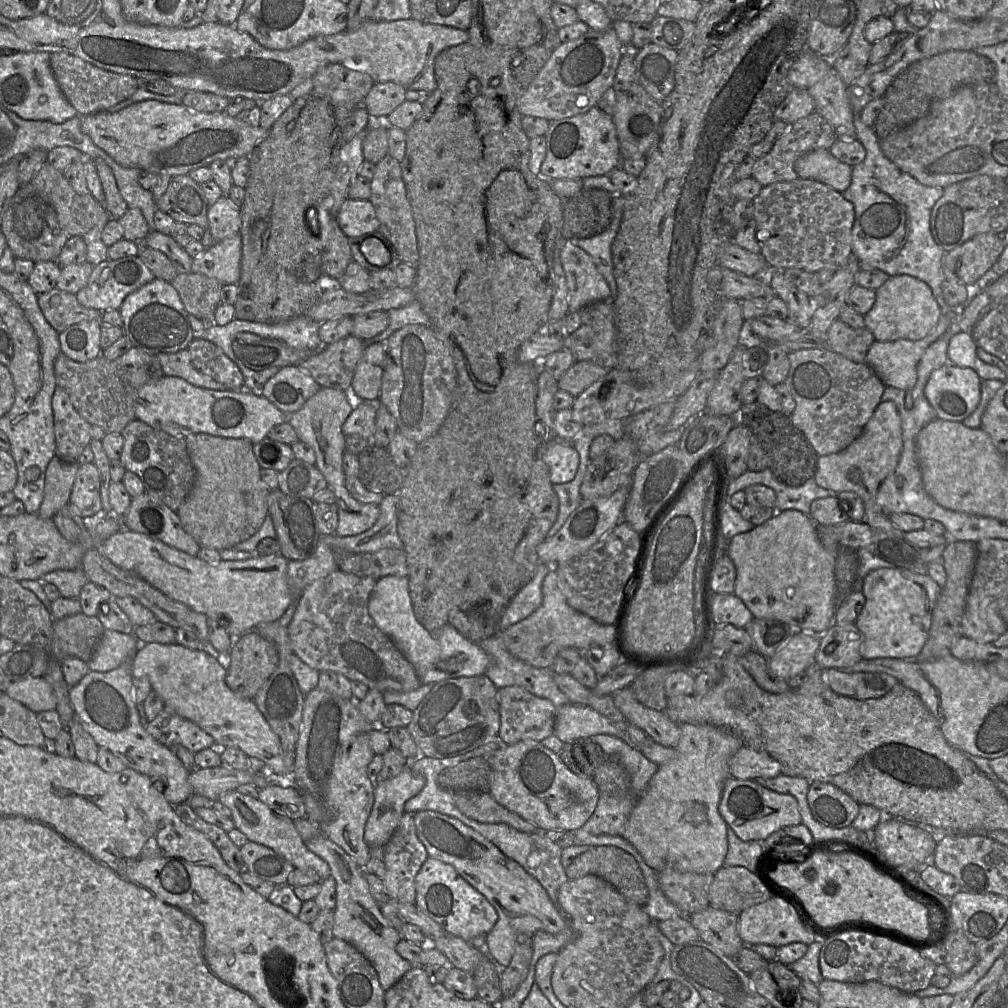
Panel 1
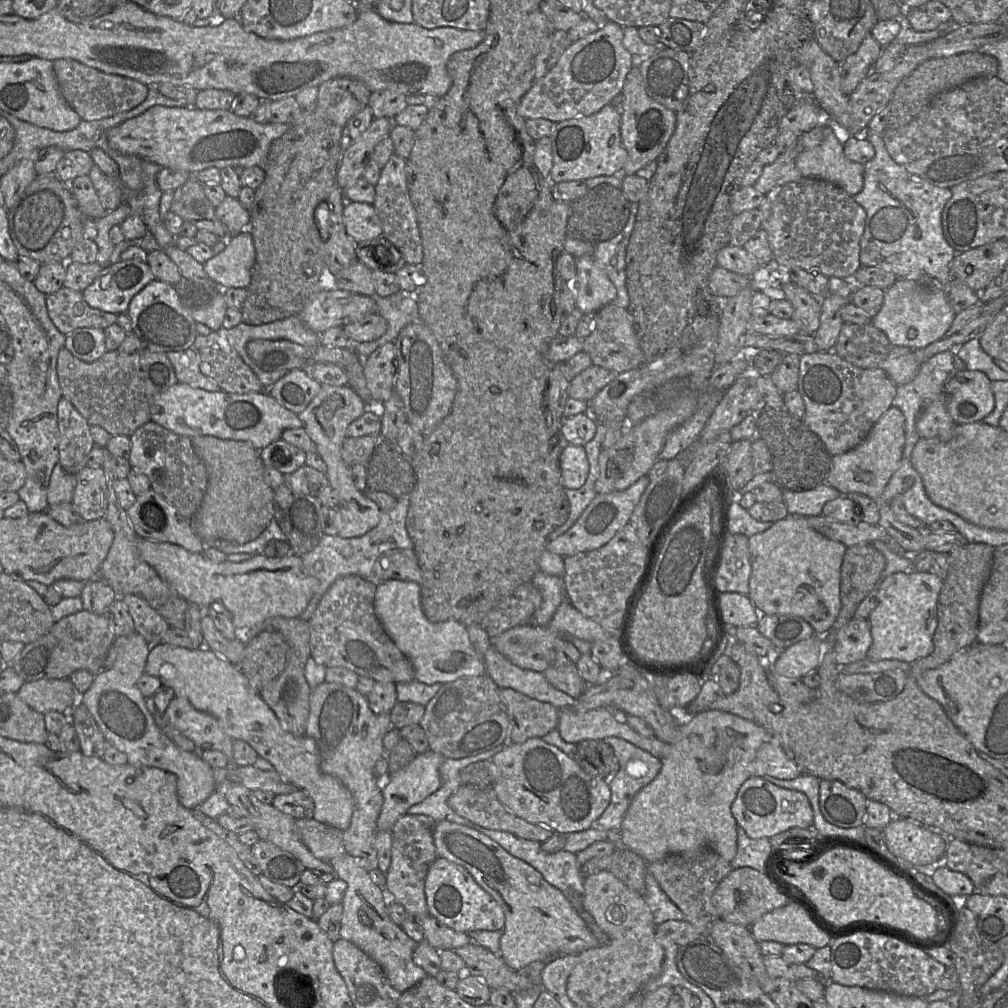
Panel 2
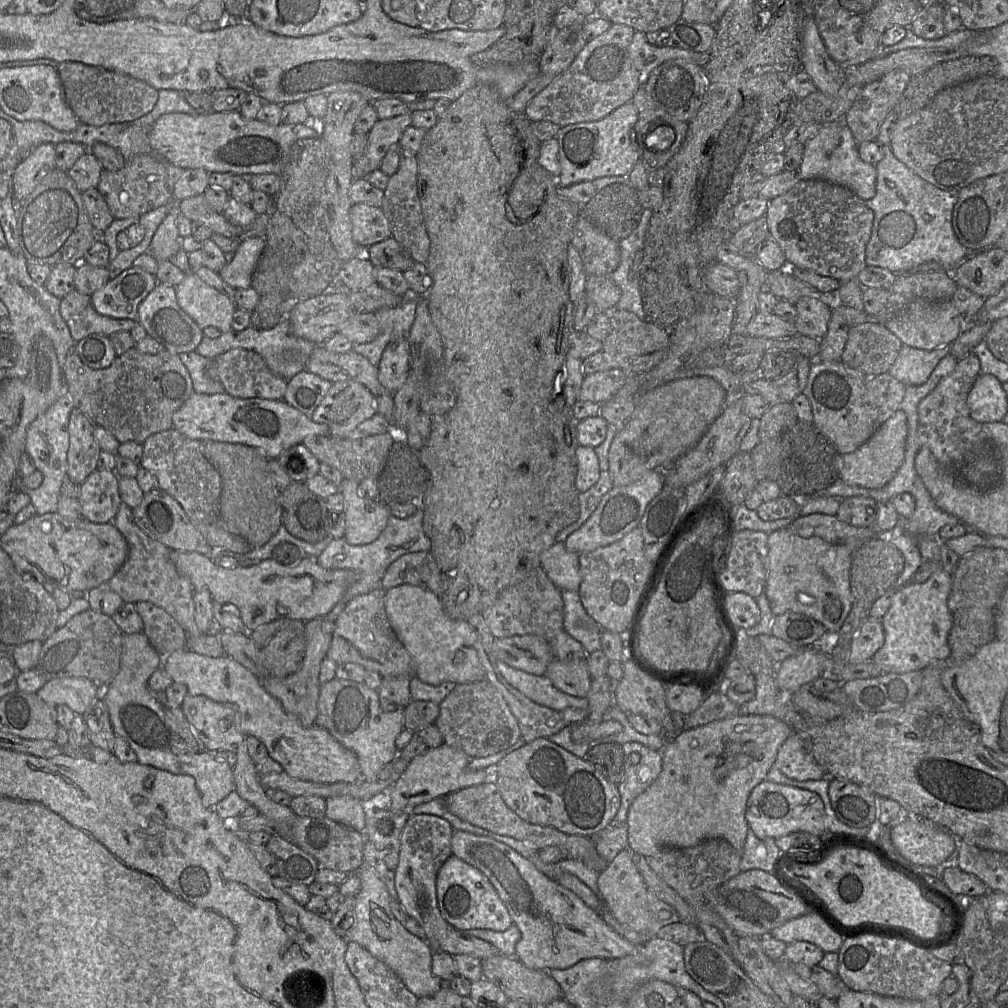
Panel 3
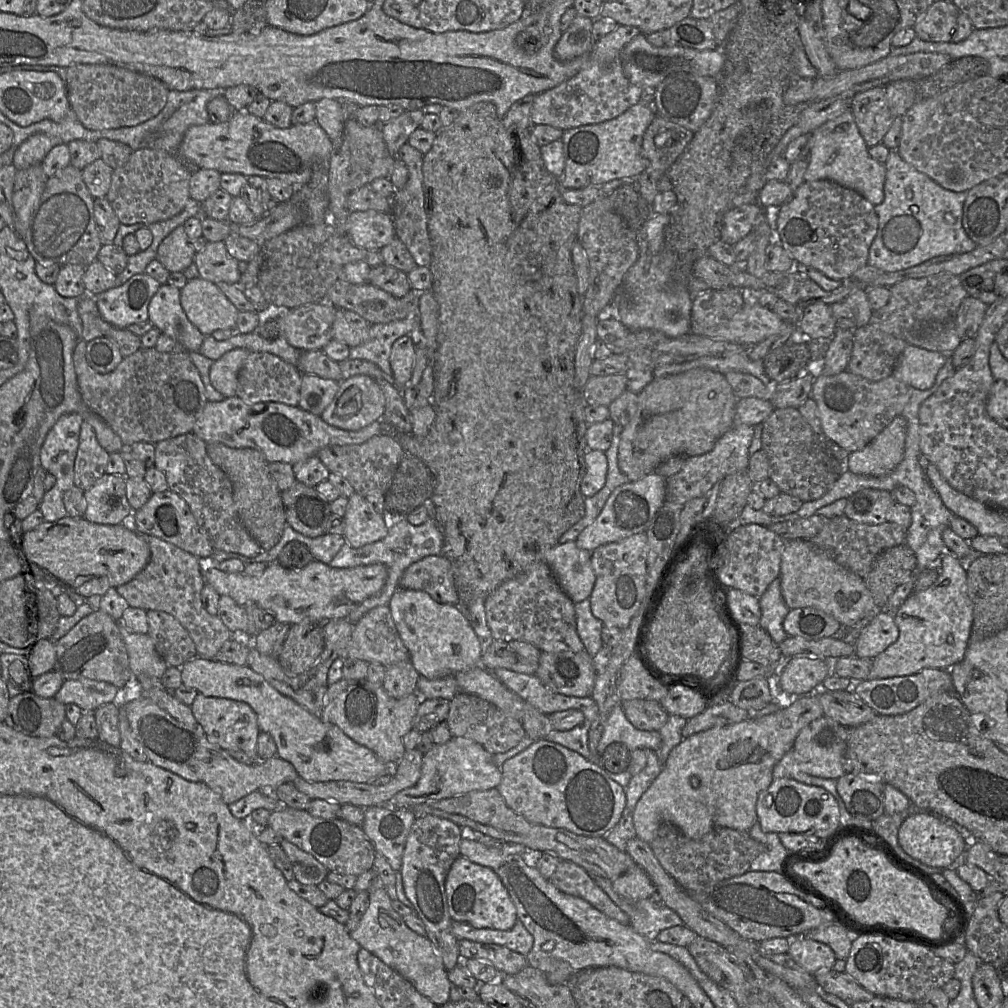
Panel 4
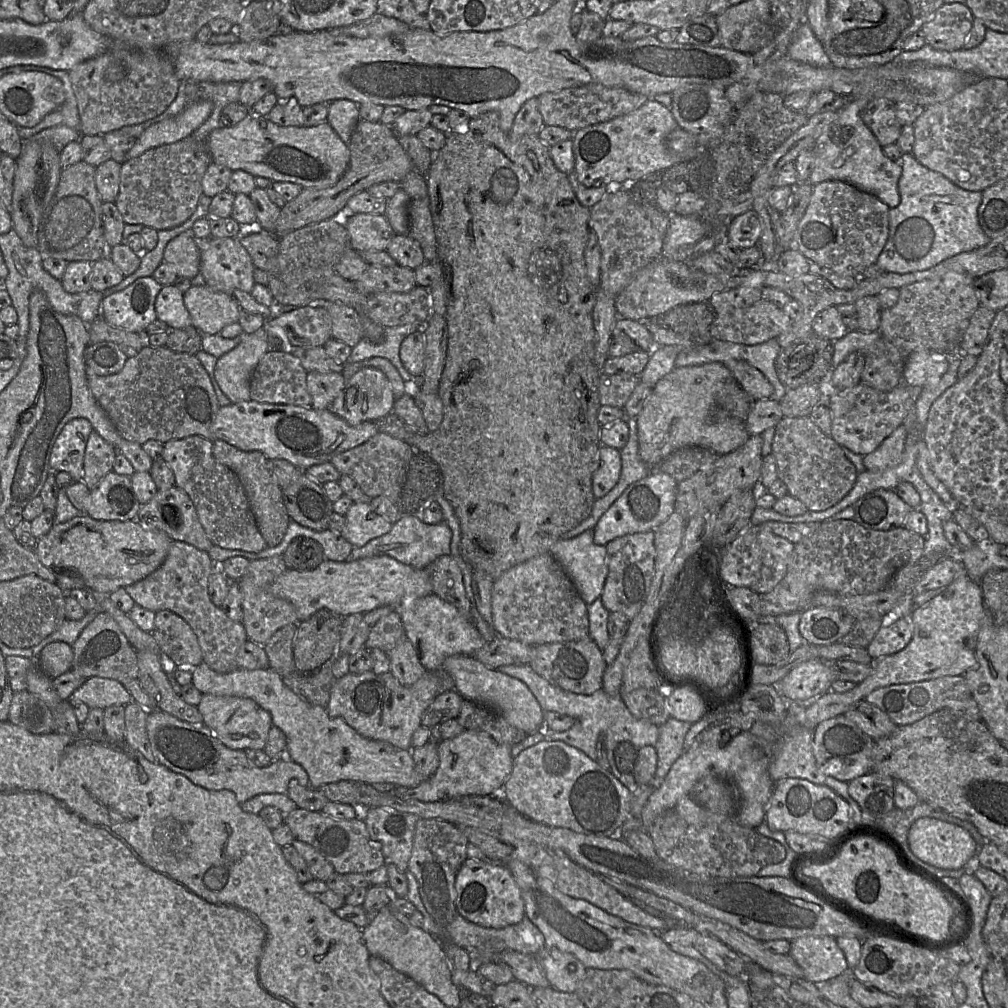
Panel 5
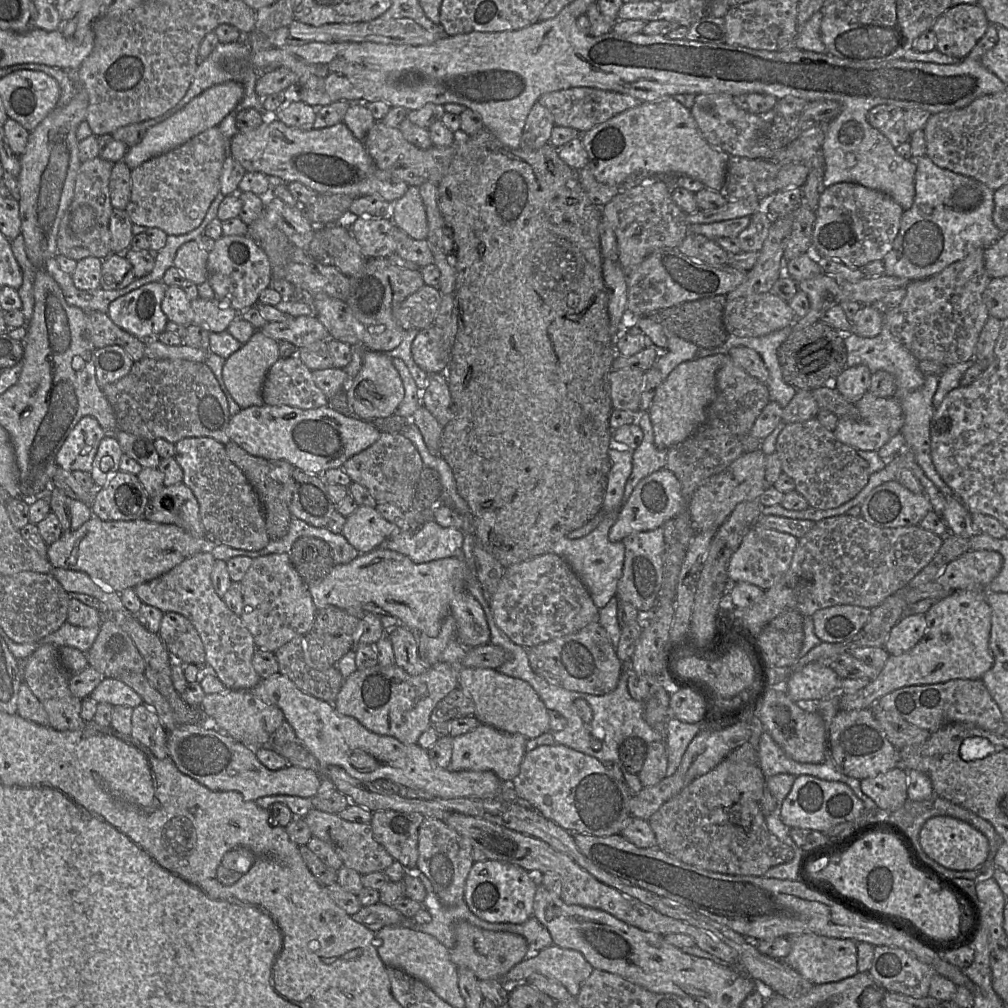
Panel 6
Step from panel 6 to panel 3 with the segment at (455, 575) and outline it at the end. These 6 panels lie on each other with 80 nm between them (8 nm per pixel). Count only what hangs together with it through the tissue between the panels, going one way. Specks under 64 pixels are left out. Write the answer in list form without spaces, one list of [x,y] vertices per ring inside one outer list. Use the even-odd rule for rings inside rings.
[[[171,550],[170,557],[178,573],[190,580],[195,592],[207,591],[213,602],[237,607],[246,632],[280,618],[309,621],[327,616],[343,599],[348,587],[359,579],[359,573],[352,570],[323,568],[317,557],[306,557],[295,566],[267,559],[253,566],[235,568],[218,566],[197,552]]]

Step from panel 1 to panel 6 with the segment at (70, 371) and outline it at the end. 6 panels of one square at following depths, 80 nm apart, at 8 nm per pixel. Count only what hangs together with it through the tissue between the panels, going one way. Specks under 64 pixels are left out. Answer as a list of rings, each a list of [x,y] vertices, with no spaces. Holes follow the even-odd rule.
[[[143,357],[134,362],[126,376],[101,389],[113,408],[117,424],[123,432],[152,441],[164,439],[174,444],[191,437],[210,437],[224,445],[231,441],[227,429],[232,415],[227,398],[211,369],[204,362]]]

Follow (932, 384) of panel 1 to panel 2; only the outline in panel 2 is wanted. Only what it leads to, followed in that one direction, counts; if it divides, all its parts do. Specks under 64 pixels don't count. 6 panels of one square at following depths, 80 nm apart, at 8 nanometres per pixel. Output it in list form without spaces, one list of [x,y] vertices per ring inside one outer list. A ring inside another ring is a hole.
[[[961,370],[944,384],[947,411],[957,424],[981,422],[995,408],[992,381],[976,370]]]

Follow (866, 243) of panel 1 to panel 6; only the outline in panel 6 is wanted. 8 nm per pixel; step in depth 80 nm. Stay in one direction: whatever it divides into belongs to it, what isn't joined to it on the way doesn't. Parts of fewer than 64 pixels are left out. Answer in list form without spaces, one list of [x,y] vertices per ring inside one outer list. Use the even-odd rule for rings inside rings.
[[[928,156],[912,157],[915,162],[915,197],[910,209],[903,212],[898,234],[882,262],[885,275],[924,280],[942,272],[949,265],[964,259],[976,249],[992,245],[1002,232],[993,222],[994,190],[985,184],[950,170],[940,168]]]

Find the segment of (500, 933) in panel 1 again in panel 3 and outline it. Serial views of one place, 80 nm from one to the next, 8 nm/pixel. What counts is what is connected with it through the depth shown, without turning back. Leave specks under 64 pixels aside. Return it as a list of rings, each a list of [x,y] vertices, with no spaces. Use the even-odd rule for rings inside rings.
[[[454,830],[452,856],[482,872],[507,907],[521,932],[515,958],[526,967],[548,971],[566,969],[584,959],[618,959],[632,954],[636,945],[621,936],[577,895],[550,879],[510,847],[486,836]]]

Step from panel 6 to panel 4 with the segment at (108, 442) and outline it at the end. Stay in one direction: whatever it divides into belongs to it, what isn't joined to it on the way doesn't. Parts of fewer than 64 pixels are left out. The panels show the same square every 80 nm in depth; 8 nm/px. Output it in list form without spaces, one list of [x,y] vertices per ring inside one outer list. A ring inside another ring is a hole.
[[[83,421],[74,463],[74,485],[89,489],[105,474],[109,453],[100,446],[92,426]]]

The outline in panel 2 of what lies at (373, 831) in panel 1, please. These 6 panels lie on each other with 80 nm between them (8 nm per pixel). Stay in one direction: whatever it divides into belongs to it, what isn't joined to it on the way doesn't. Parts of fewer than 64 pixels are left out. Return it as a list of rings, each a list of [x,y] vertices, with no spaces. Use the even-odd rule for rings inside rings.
[[[427,750],[416,755],[412,762],[383,780],[381,788],[383,805],[376,824],[378,831],[392,830],[398,819],[408,814],[411,806],[424,801],[440,788],[440,766],[445,759],[442,755]]]

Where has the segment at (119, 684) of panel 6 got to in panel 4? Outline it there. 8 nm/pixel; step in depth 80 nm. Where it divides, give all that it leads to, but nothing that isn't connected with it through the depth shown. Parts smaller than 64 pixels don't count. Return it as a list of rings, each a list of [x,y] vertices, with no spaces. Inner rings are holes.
[[[65,680],[54,699],[64,705],[76,704],[83,712],[95,711],[107,703],[121,703],[127,692],[114,685],[98,680]]]

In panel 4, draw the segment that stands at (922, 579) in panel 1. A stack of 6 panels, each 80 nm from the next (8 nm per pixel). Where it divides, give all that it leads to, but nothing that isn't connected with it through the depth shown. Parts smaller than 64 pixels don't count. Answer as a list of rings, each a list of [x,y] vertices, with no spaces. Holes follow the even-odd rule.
[[[953,554],[943,556],[936,582],[924,590],[913,591],[896,611],[894,621],[899,630],[898,639],[872,659],[867,679],[909,676],[926,668],[949,670],[964,659],[973,624],[973,603],[967,592],[966,570],[966,562],[961,563]]]

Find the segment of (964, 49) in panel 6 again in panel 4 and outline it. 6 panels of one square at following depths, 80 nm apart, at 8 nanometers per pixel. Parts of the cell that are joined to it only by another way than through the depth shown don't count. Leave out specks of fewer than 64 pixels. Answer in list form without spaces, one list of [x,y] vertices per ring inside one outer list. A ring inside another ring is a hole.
[[[934,1],[914,25],[917,36],[929,42],[952,42],[960,11],[952,2]]]

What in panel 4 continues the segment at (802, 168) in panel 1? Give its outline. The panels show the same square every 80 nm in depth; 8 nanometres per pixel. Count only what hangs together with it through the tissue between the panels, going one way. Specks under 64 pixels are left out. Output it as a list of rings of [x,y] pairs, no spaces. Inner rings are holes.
[[[851,109],[821,125],[809,140],[809,160],[805,181],[831,180],[858,192],[874,206],[884,199],[885,165],[868,153],[869,146],[861,136]]]

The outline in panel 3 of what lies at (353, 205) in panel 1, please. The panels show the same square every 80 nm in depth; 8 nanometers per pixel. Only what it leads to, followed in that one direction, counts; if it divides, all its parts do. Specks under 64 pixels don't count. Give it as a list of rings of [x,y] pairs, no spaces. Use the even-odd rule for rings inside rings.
[[[365,203],[352,204],[351,233],[360,248],[367,248],[391,237],[389,222],[380,207]]]

